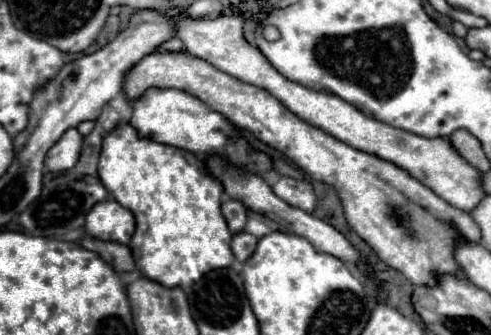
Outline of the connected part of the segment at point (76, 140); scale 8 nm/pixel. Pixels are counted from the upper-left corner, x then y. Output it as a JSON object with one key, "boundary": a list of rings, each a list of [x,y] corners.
{"boundary":[[[69,129],[49,149],[45,165],[49,167],[49,171],[67,171],[79,161],[81,149],[83,149],[83,135],[77,129]]]}

